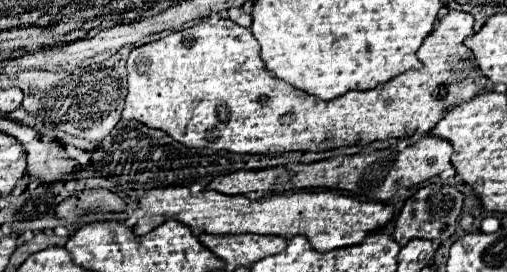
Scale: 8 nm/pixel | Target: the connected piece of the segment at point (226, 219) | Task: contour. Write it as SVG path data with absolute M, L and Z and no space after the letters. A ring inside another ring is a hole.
M154 188L154 192L146 192L146 196L140 198L138 208L146 210L146 214L136 222L134 232L138 236L158 228L164 220L178 220L190 228L198 228L200 232L206 234L274 234L274 236L282 236L282 238L292 238L292 236L306 236L312 244L312 248L326 252L326 250L334 250L334 248L344 248L344 246L352 246L352 244L360 244L370 232L386 226L386 222L392 218L394 210L388 204L382 204L378 201L364 202L352 198L352 196L344 196L344 194L336 194L330 190L322 190L322 192L290 192L290 194L274 194L274 196L264 196L258 200L250 200L242 194L238 196L228 196L228 194L220 194L216 190L204 190L198 196L194 196L188 188Z

